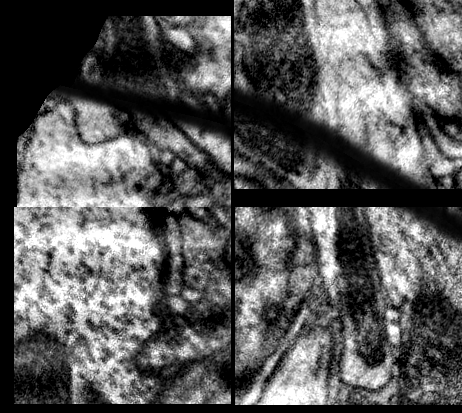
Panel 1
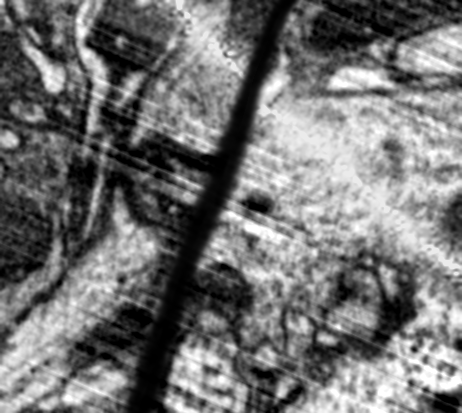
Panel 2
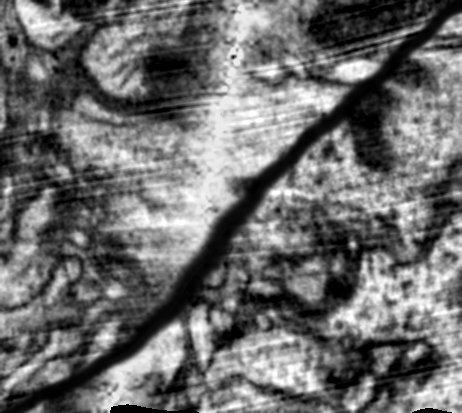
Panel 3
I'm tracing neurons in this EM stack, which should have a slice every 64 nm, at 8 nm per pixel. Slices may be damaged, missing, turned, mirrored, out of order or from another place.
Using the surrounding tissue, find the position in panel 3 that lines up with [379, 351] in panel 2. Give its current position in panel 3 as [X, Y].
[318, 296]

